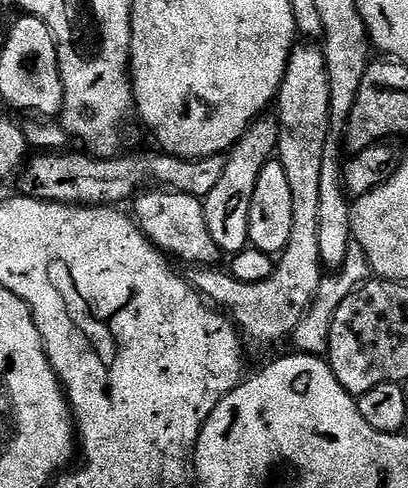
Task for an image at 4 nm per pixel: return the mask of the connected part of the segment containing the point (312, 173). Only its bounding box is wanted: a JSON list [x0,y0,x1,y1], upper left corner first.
[191,43,331,344]

